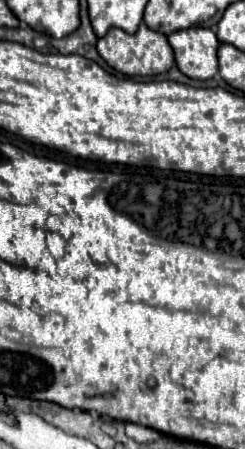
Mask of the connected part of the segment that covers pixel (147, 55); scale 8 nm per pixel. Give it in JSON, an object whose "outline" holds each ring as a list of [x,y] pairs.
{"outline":[[[146,23],[140,25],[138,33],[130,35],[122,29],[112,27],[104,37],[98,39],[98,53],[102,55],[102,59],[114,67],[116,71],[124,73],[124,75],[158,75],[158,73],[166,73],[172,65],[174,65],[174,53],[172,47],[168,43],[168,37],[152,31]]]}

